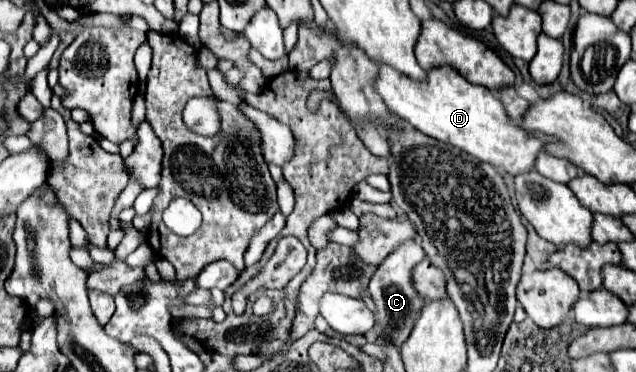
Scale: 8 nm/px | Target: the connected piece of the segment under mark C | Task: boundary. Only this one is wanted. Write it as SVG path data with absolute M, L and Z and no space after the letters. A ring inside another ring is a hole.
M414 240L410 244L402 244L402 248L398 248L398 252L392 252L376 270L376 274L370 280L370 296L374 300L376 306L376 314L378 314L378 330L380 330L380 338L390 342L390 344L404 344L406 338L410 336L416 318L420 316L426 298L418 296L414 284L412 284L412 268L424 260L424 250L420 244L416 244Z

